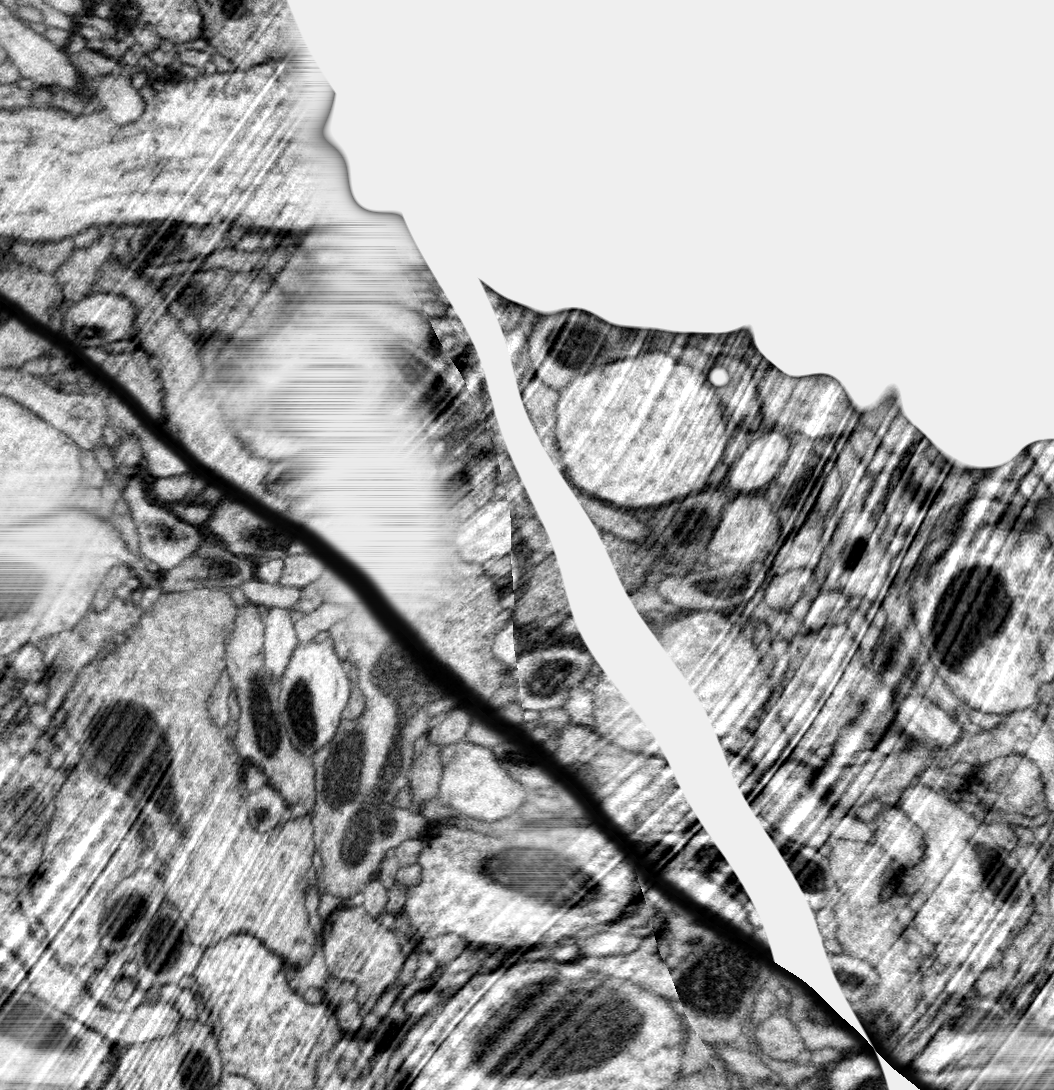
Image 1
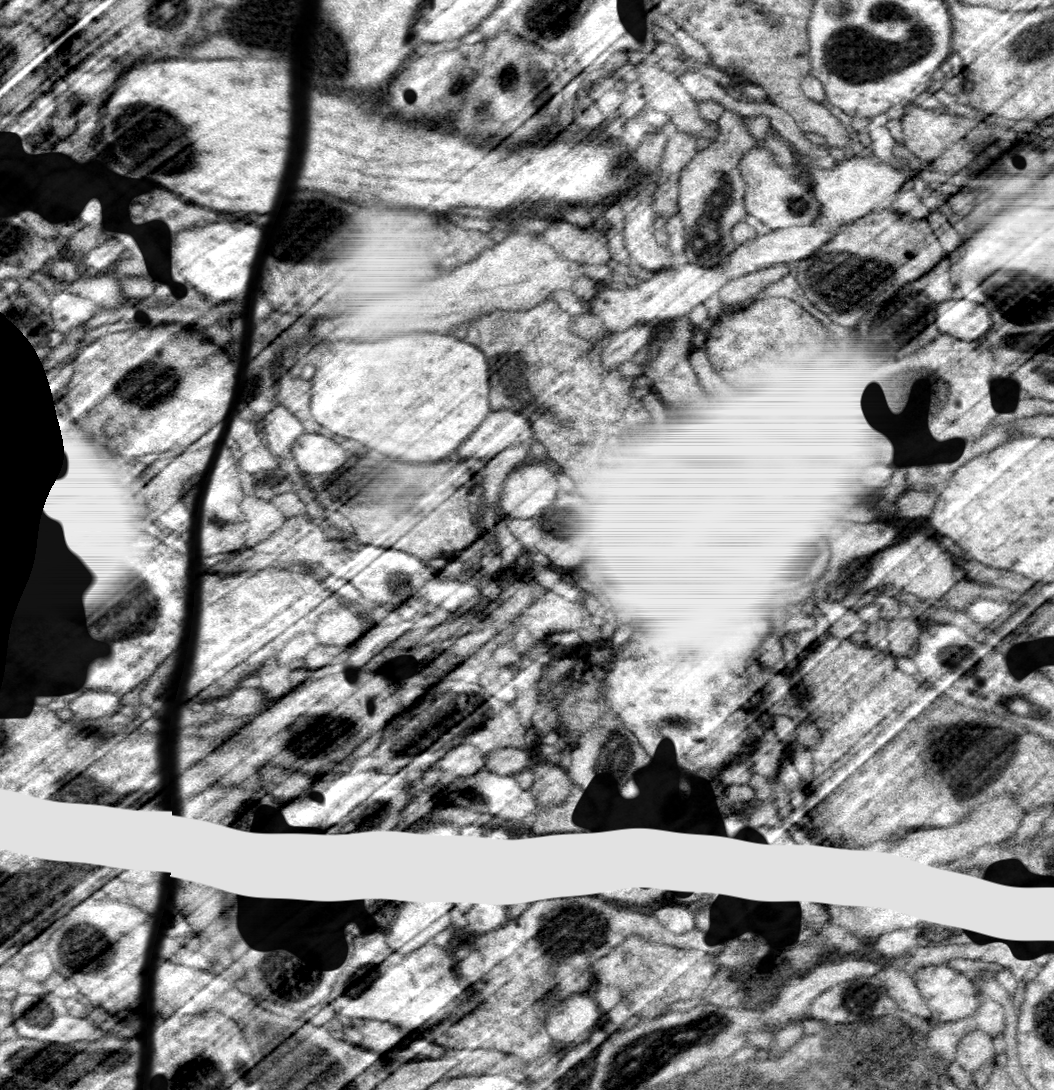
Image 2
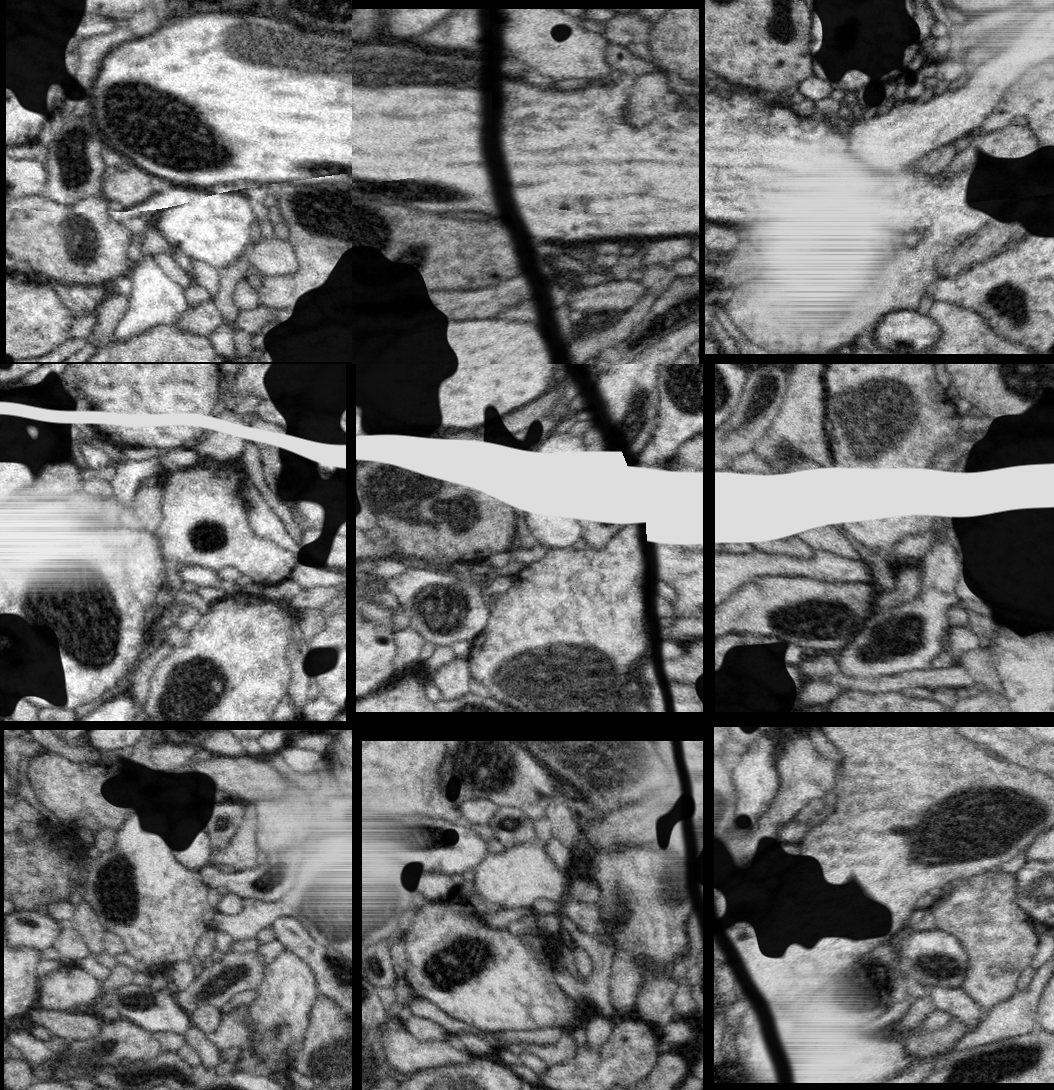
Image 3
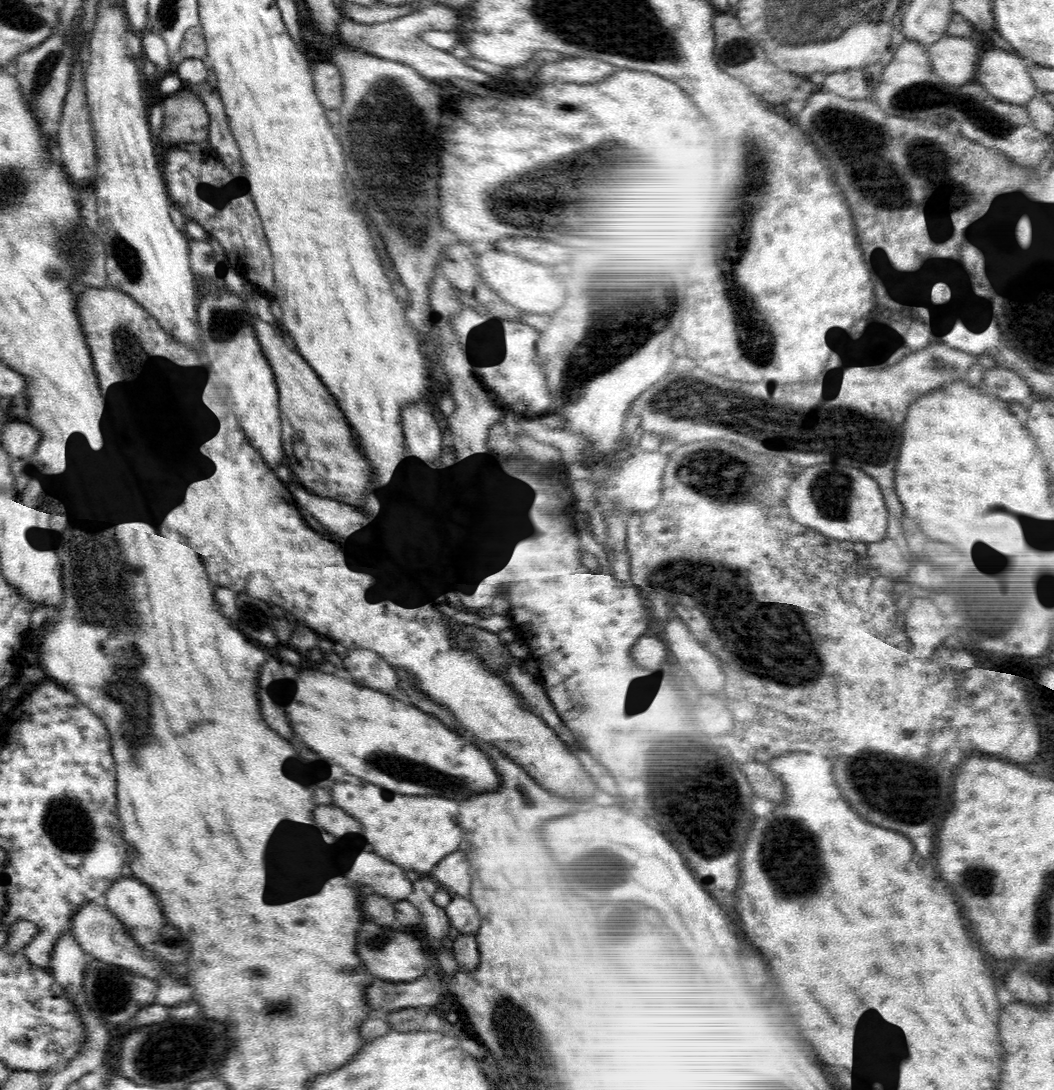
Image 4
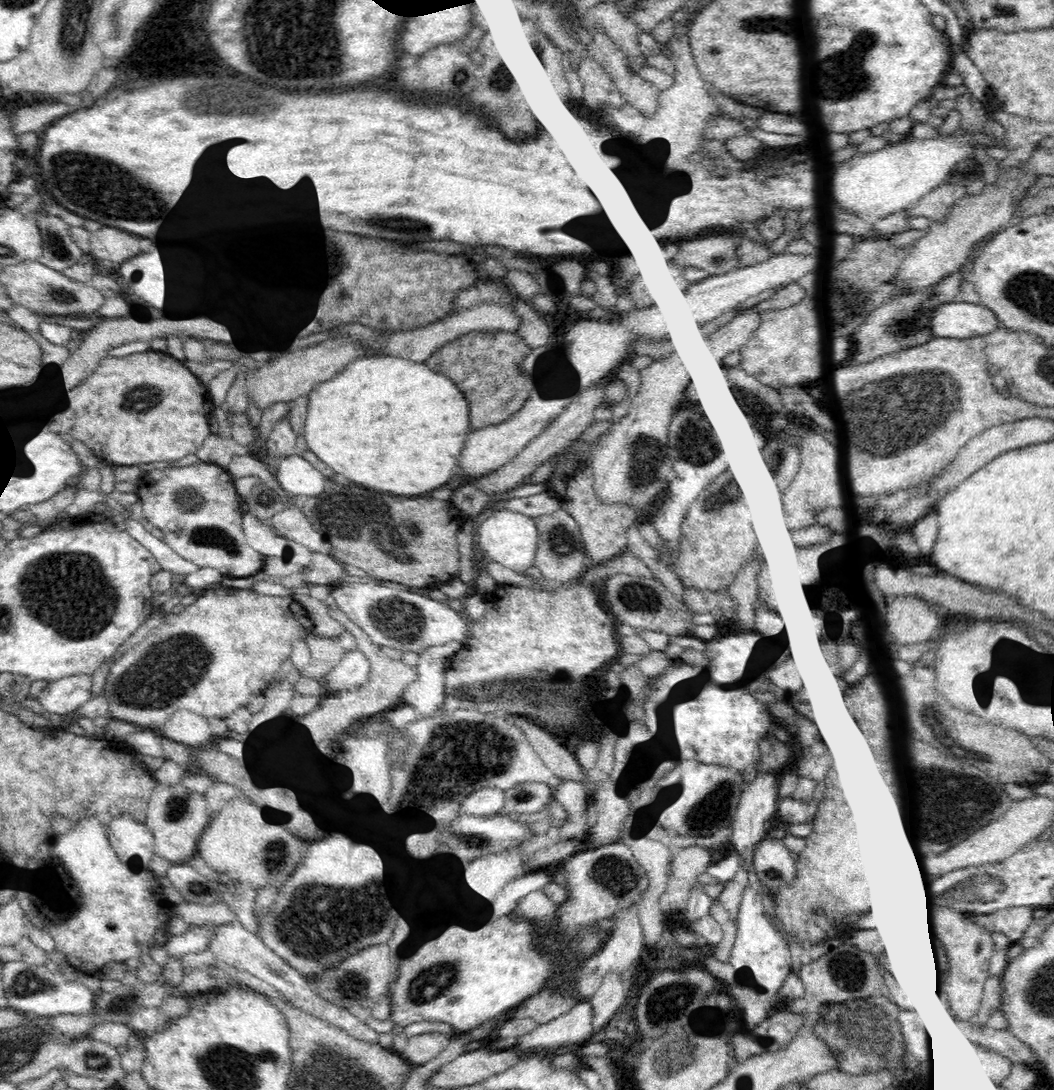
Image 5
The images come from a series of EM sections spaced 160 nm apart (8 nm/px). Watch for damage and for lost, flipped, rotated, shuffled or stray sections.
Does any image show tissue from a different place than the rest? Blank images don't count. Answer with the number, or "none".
4

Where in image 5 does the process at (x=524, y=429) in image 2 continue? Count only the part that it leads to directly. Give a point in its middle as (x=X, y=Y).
(x=591, y=347)

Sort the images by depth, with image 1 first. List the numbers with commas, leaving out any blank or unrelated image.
1, 3, 5, 2

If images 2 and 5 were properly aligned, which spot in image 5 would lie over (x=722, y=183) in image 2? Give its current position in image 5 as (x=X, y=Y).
(x=745, y=215)

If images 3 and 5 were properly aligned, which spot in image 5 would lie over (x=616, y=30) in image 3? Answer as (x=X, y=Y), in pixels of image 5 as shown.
(x=650, y=39)

